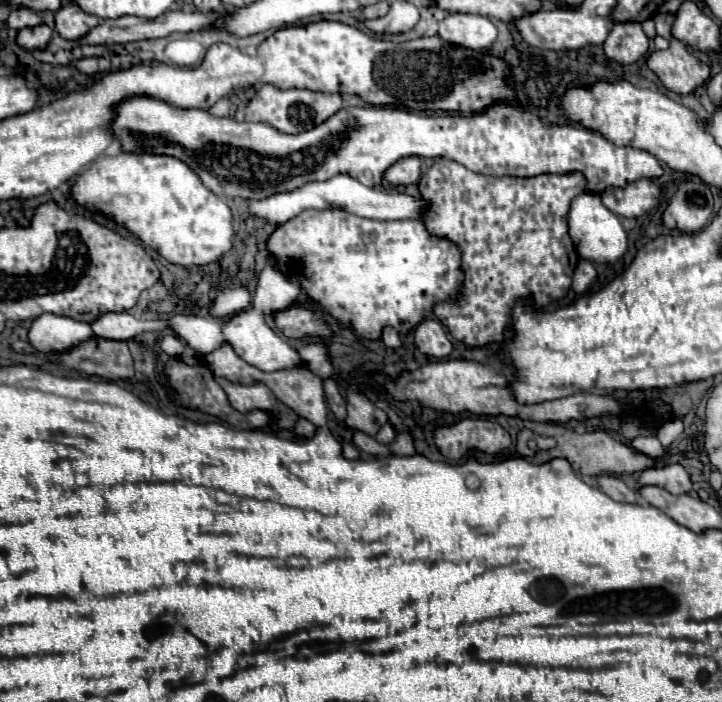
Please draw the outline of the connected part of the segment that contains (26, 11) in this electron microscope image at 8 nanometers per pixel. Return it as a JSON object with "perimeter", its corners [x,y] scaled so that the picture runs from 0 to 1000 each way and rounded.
{"perimeter":[[[19,11],[11,23],[11,37],[19,43],[30,43],[30,40],[44,40],[50,34],[58,34],[58,26],[42,14],[42,11]]]}

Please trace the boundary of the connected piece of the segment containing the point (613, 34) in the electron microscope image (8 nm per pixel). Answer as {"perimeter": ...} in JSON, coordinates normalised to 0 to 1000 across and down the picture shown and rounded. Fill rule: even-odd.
{"perimeter":[[[884,31],[850,34],[837,60],[839,80],[859,91],[881,88],[895,77],[895,71],[898,71],[898,54]]]}

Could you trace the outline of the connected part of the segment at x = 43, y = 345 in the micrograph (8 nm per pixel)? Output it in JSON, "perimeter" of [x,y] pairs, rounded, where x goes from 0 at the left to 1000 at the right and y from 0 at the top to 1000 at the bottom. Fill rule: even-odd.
{"perimeter":[[[61,447],[44,459],[39,481],[50,501],[75,504],[89,501],[91,493],[108,493],[111,487],[130,481],[130,473],[119,459]]]}

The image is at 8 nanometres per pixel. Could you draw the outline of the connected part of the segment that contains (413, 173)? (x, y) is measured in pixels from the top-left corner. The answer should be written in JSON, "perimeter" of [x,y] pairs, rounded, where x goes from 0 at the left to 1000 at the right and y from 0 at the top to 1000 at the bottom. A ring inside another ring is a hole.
{"perimeter":[[[562,222],[546,231],[535,245],[532,254],[546,265],[565,265],[582,256],[582,225],[579,222]]]}

